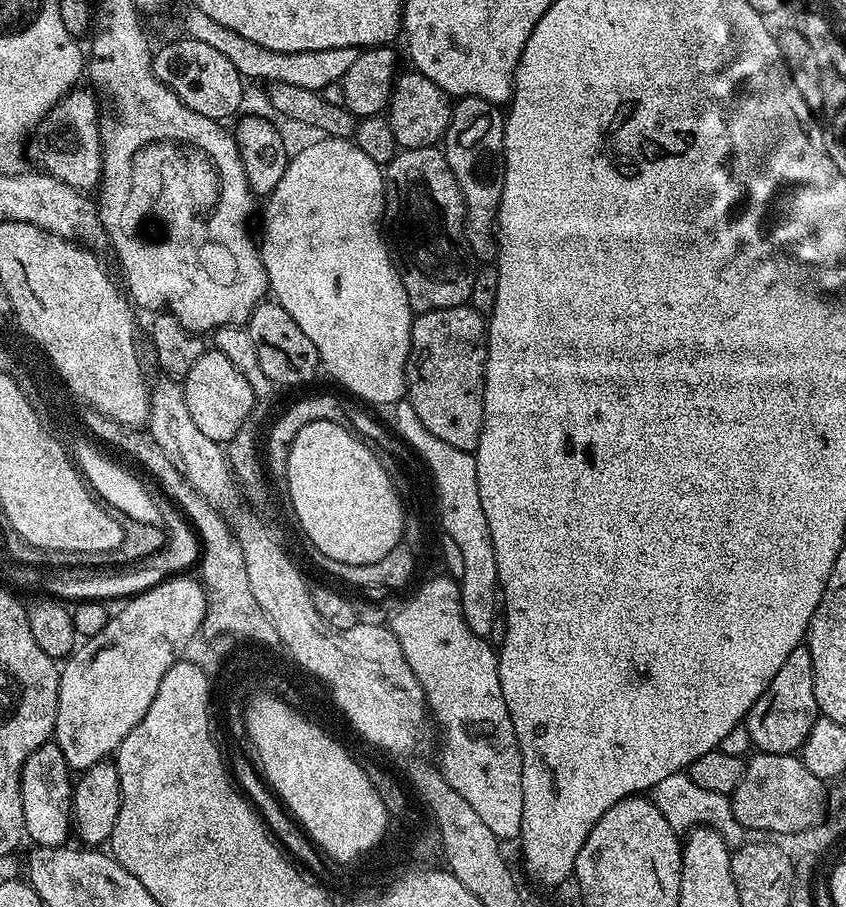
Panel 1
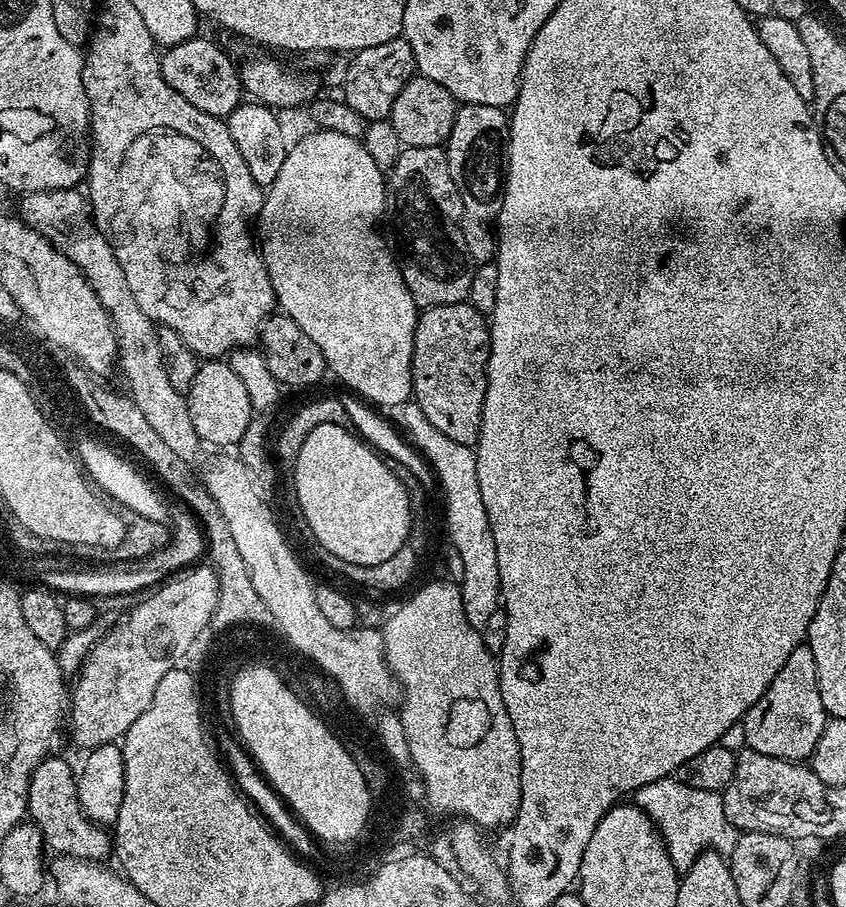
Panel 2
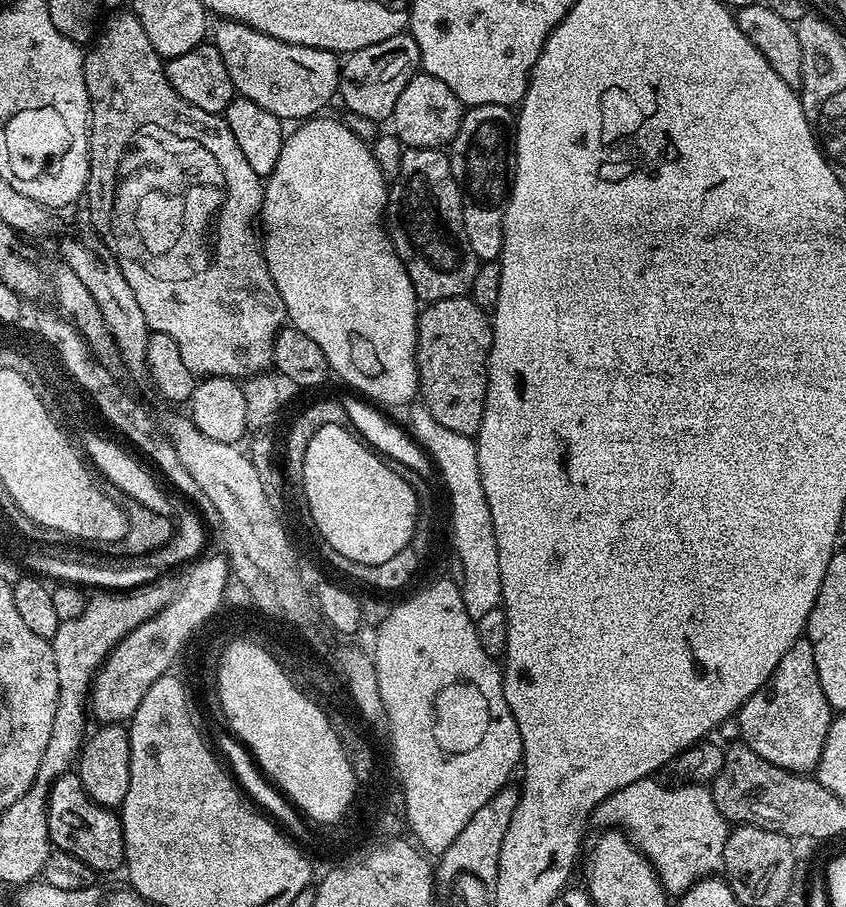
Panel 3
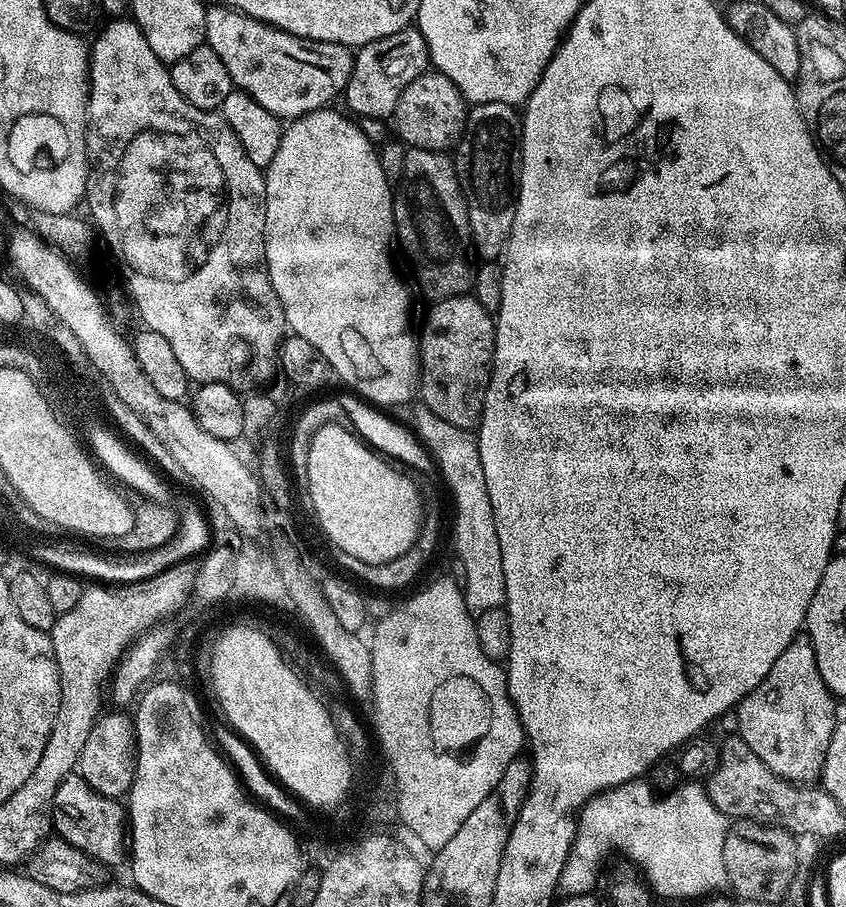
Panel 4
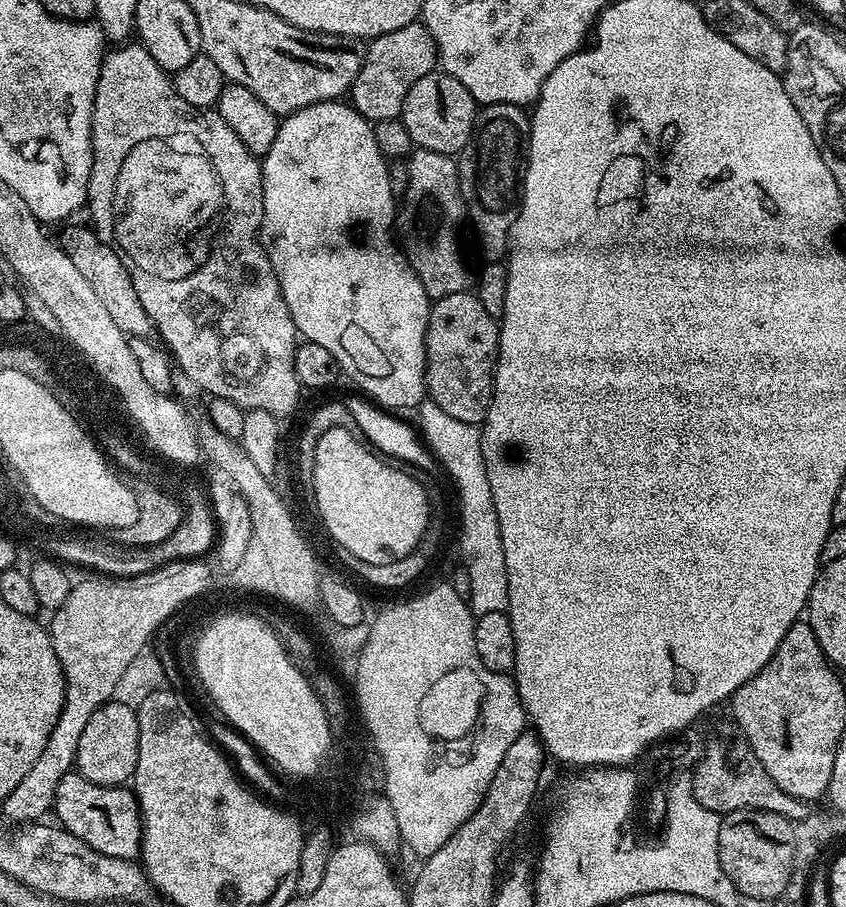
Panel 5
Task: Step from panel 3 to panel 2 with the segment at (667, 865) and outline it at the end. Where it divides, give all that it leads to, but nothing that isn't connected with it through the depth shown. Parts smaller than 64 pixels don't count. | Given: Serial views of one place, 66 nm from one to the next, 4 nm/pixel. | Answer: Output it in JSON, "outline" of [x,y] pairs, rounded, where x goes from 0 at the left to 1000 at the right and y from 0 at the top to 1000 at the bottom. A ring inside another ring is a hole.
{"outline":[[[786,858],[759,867],[749,875],[752,890],[771,903],[772,911],[785,926],[792,950],[799,958],[811,959],[829,942],[838,937],[849,939],[857,946],[864,945],[872,915],[863,906],[863,902],[858,902],[855,877],[850,872],[809,867],[799,878],[799,869],[801,864],[798,859]]]}

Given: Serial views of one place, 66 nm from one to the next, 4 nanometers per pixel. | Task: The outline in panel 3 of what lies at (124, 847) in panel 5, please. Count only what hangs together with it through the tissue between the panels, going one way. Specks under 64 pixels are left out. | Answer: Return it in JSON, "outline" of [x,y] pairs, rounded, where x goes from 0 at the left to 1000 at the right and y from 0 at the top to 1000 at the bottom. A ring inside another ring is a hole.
{"outline":[[[82,849],[65,860],[57,875],[58,924],[70,938],[90,944],[111,963],[132,961],[147,953],[147,906],[134,892],[112,886],[99,874],[93,854]]]}

